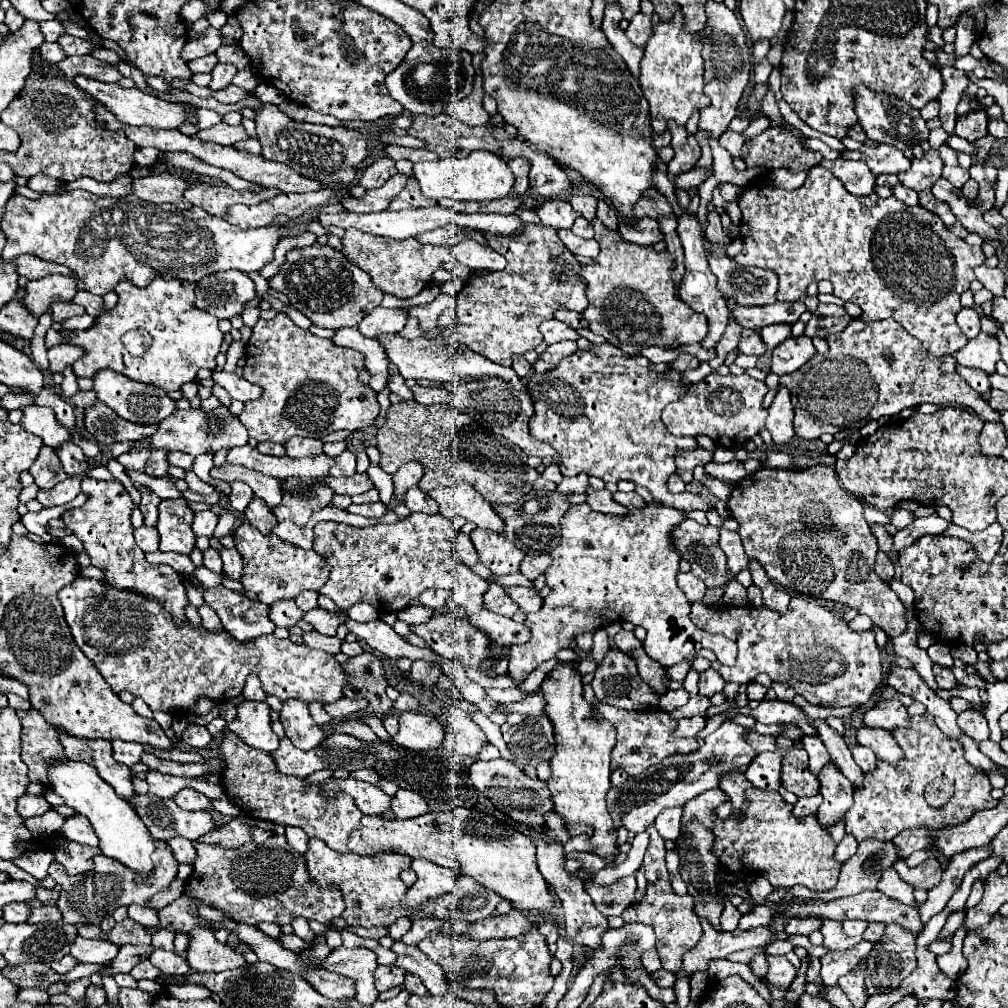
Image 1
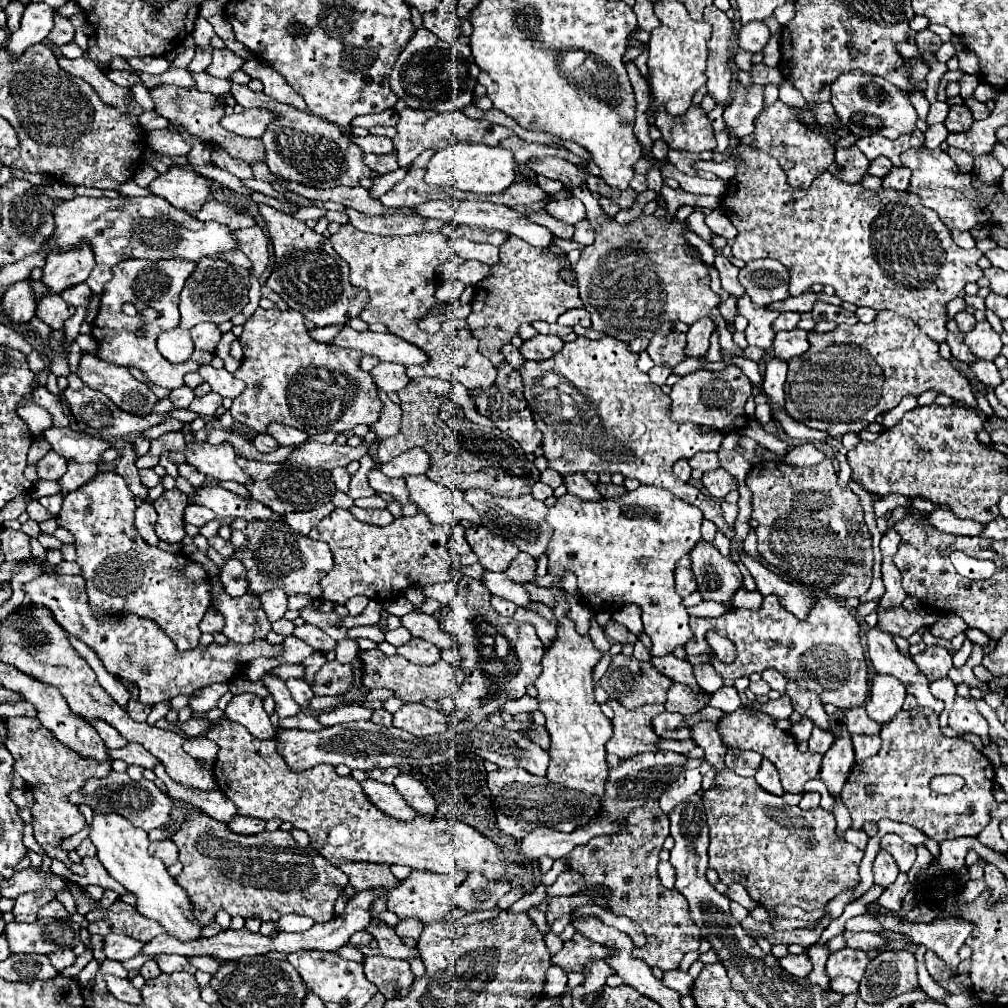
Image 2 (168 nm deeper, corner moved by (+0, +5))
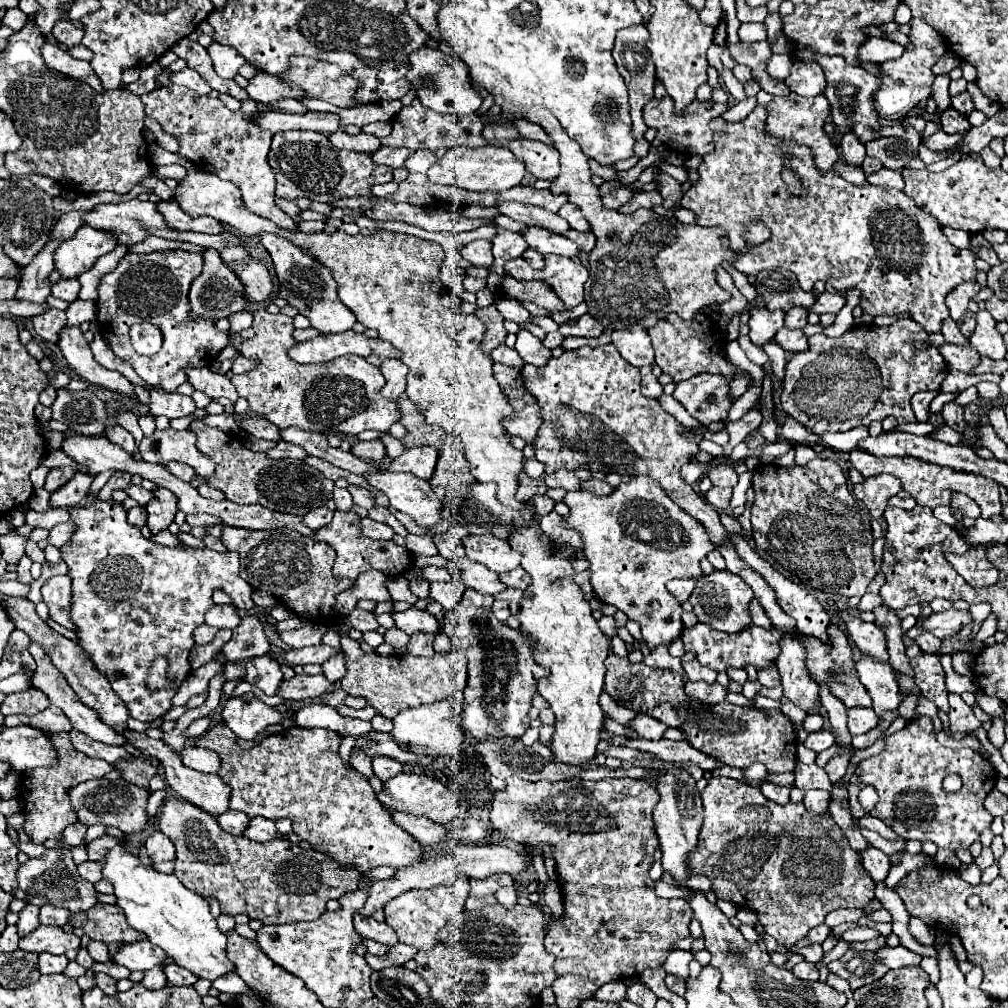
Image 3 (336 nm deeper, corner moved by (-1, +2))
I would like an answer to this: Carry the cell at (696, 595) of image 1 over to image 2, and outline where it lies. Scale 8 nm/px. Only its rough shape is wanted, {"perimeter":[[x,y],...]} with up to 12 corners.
{"perimeter":[[675,569],[675,589],[681,597],[697,591],[691,569]]}

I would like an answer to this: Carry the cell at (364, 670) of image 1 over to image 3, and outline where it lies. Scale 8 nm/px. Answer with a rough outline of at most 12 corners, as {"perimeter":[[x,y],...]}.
{"perimeter":[[324,674],[282,680],[284,700],[320,698],[334,684]]}

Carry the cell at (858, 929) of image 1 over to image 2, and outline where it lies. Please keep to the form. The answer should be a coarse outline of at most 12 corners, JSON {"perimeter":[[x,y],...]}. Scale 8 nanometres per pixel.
{"perimeter":[[857,915],[845,923],[845,929],[879,933],[883,927],[871,915]]}

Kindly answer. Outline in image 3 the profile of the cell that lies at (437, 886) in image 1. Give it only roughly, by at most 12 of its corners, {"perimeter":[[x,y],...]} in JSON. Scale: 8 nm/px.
{"perimeter":[[468,878],[410,890],[384,906],[398,942],[418,950],[464,910]]}

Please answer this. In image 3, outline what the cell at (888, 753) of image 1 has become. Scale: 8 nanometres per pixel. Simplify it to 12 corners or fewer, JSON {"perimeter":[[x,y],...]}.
{"perimeter":[[872,708],[848,710],[852,736],[864,734],[878,724]]}

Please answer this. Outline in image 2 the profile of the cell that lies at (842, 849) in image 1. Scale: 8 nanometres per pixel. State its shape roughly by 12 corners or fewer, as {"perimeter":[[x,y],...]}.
{"perimeter":[[835,797],[835,819],[837,835],[843,837],[851,827],[851,815]]}

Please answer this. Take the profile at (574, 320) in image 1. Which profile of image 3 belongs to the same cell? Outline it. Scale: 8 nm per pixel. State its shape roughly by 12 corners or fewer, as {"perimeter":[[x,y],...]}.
{"perimeter":[[590,314],[578,324],[562,324],[564,336],[598,338],[604,328]]}

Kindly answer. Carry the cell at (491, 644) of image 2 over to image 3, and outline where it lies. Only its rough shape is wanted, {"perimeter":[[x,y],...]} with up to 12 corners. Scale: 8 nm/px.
{"perimeter":[[466,590],[442,632],[468,658],[462,726],[522,738],[548,672]]}

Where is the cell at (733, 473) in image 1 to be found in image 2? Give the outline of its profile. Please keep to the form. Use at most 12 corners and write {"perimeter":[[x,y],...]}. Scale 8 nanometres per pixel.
{"perimeter":[[723,467],[703,473],[705,489],[723,499],[737,479]]}

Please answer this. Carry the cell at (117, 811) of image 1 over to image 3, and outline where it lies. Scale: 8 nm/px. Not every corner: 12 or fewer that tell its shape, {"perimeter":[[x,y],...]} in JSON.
{"perimeter":[[112,848],[116,904],[174,964],[234,972],[226,934],[174,874]]}

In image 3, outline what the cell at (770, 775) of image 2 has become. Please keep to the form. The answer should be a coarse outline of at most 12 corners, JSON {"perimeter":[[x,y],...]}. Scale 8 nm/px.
{"perimeter":[[762,784],[762,794],[776,802],[788,804],[790,788]]}

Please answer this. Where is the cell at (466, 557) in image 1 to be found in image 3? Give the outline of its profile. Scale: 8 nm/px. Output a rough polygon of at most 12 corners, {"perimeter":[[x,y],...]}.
{"perimeter":[[454,523],[447,532],[434,534],[438,552],[448,558],[462,558],[464,526]]}

